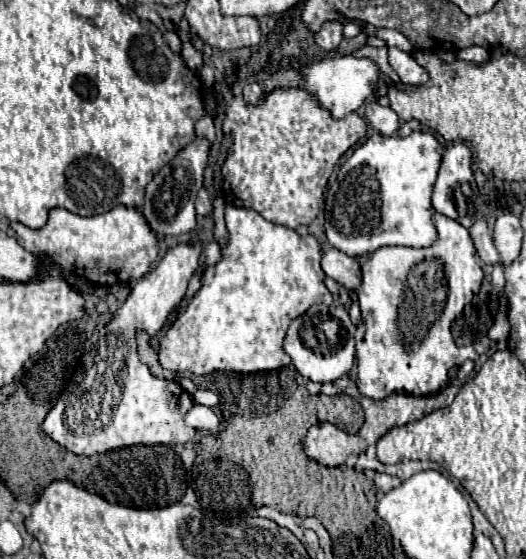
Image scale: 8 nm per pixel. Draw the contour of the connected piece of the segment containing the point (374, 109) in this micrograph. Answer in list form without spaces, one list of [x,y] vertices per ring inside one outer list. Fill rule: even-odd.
[[[377,101],[367,103],[365,109],[367,121],[383,135],[395,135],[399,129],[399,119],[391,107],[381,107]]]

